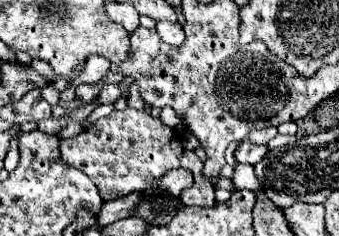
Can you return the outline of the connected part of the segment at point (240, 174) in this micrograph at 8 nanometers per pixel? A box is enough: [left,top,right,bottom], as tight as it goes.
[233,164,259,192]

